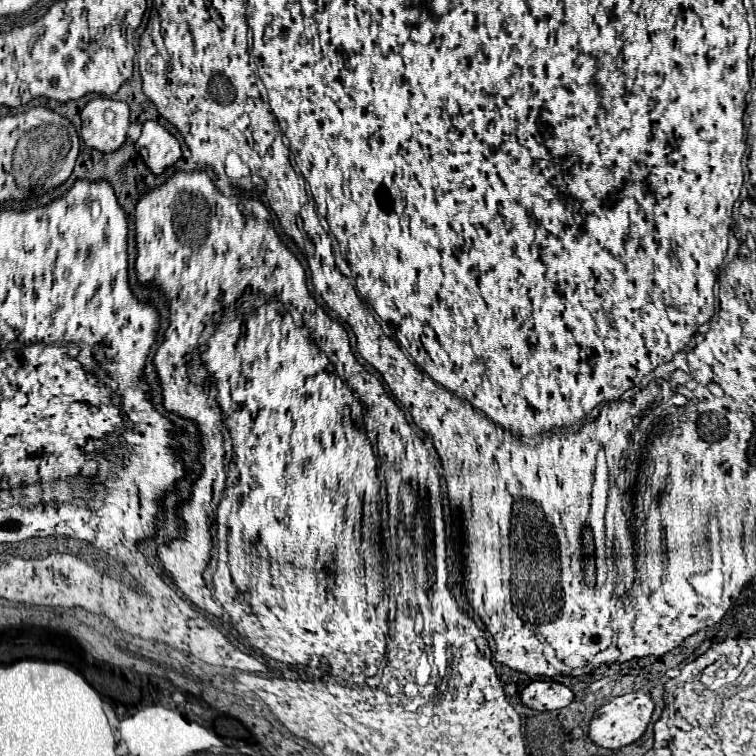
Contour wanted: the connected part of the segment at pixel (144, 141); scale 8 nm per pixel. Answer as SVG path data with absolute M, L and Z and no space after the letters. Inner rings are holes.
M145 121L143 133L135 143L135 149L141 153L145 165L155 173L161 175L167 167L181 159L181 145L179 141L159 123Z

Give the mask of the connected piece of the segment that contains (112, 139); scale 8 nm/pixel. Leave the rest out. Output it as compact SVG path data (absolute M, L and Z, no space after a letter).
M95 97L81 111L81 123L85 145L109 153L123 147L131 125L131 111L125 101Z

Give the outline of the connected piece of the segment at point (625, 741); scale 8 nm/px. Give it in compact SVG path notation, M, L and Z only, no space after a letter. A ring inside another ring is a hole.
M635 691L635 693L627 693L627 695L621 695L621 697L615 697L611 703L603 705L591 725L589 725L589 737L605 747L605 749L619 749L619 747L625 747L625 745L631 745L635 743L647 729L649 721L651 721L651 715L653 715L653 709L655 709L655 703L653 699L643 693L643 691Z

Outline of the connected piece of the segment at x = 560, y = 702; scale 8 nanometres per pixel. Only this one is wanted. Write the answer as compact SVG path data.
M533 681L521 693L523 705L527 705L529 709L535 709L535 711L563 709L573 699L575 699L573 691L557 681Z

